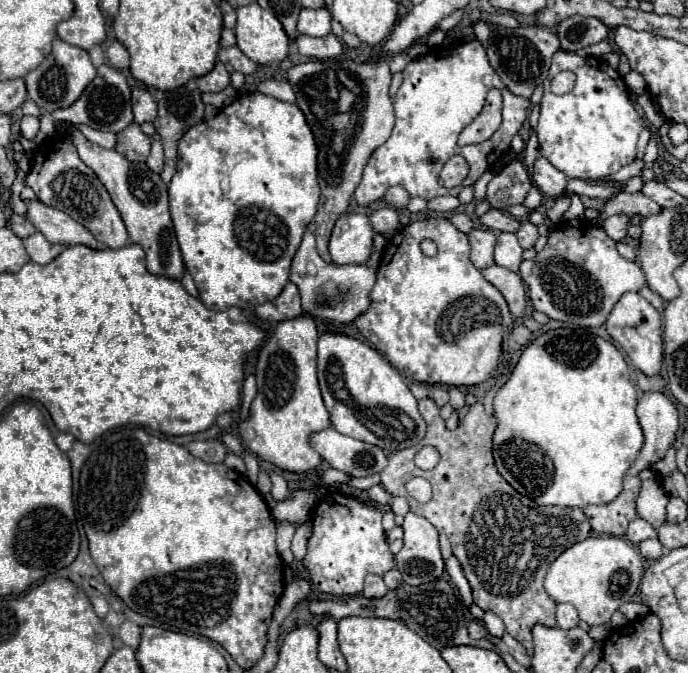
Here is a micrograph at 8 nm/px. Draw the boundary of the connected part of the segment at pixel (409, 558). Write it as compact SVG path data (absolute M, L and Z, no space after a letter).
M404 516L404 546L396 554L396 566L410 586L428 584L444 574L444 560L438 546L438 530L422 516Z

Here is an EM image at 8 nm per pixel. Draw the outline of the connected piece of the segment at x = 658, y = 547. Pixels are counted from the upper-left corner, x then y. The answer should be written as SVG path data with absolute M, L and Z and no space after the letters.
M658 538L644 540L642 544L638 544L638 550L640 550L640 554L642 554L646 560L658 560L658 558L664 554L664 548L662 548L662 544L660 544Z

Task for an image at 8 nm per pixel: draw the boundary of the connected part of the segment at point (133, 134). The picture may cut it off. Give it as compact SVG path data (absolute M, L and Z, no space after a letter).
M132 122L130 128L126 128L126 132L118 132L116 150L126 154L128 160L146 162L146 158L150 154L150 138L140 130L140 126L136 122Z

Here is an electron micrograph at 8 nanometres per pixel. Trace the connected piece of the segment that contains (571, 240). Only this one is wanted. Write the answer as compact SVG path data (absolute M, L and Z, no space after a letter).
M594 224L576 230L570 226L566 226L566 230L554 230L536 260L520 266L520 276L528 284L530 300L538 312L584 328L602 326L622 294L640 292L646 286L642 268L636 262L622 258L616 250L616 242Z

